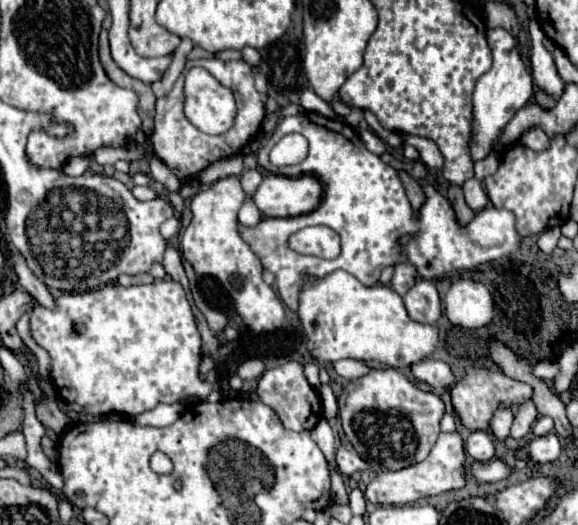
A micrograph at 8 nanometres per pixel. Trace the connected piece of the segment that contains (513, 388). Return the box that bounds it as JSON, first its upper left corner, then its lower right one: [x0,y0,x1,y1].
[450,365,534,431]

